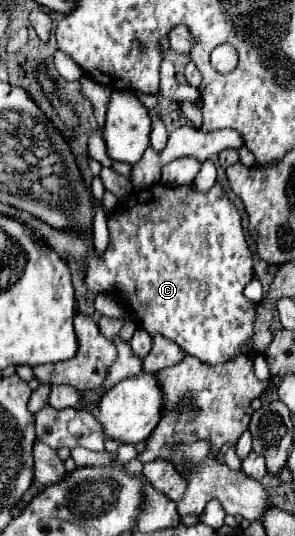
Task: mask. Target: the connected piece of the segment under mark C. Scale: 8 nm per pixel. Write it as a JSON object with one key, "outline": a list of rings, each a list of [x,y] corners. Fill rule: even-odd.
{"outline":[[[191,182],[191,184],[183,184],[183,186],[177,186],[177,188],[169,188],[169,186],[163,186],[163,184],[157,184],[157,186],[151,186],[147,190],[141,190],[141,192],[135,192],[131,196],[127,196],[119,206],[115,206],[111,210],[111,214],[107,216],[107,228],[109,228],[109,246],[105,248],[103,254],[97,254],[97,252],[91,252],[89,256],[85,256],[83,264],[85,264],[85,286],[89,292],[95,292],[95,294],[111,294],[111,296],[117,296],[117,300],[121,302],[123,308],[131,310],[131,314],[135,316],[137,324],[143,326],[145,332],[151,334],[151,338],[155,336],[163,336],[171,342],[175,342],[185,356],[193,356],[193,358],[199,358],[201,362],[207,362],[207,364],[223,364],[239,354],[247,354],[247,356],[255,356],[257,350],[251,346],[251,338],[255,334],[255,322],[257,322],[257,302],[251,302],[243,296],[243,288],[253,280],[253,256],[247,248],[247,240],[245,240],[245,234],[243,234],[243,228],[241,228],[241,216],[235,208],[235,204],[229,200],[229,196],[225,194],[223,186],[219,182],[213,184],[211,190],[207,192],[201,192],[197,190],[197,186]]]}

